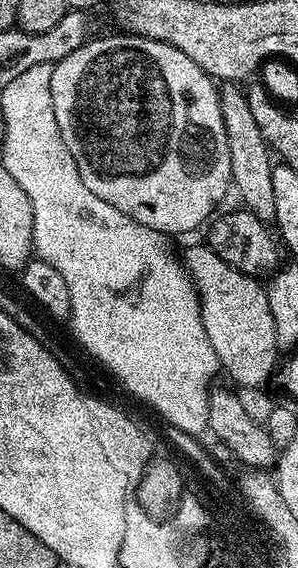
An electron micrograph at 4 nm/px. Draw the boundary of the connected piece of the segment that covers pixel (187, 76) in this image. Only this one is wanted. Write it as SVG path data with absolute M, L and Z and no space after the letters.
M121 33L110 34L107 38L91 37L90 41L76 48L72 56L64 56L64 60L54 63L51 94L56 123L60 126L60 136L64 138L72 159L76 162L76 168L79 169L80 177L88 192L92 192L92 196L100 196L104 204L112 204L112 208L118 208L125 216L130 216L132 220L139 221L156 232L167 236L190 234L197 226L205 227L211 221L212 215L219 209L217 206L225 200L226 193L230 194L232 190L232 161L228 150L228 136L225 135L224 116L221 115L219 87L215 79L205 74L200 64L196 64L196 60L184 56L180 48L172 48L172 44L164 44L160 40L142 38L139 34Z

